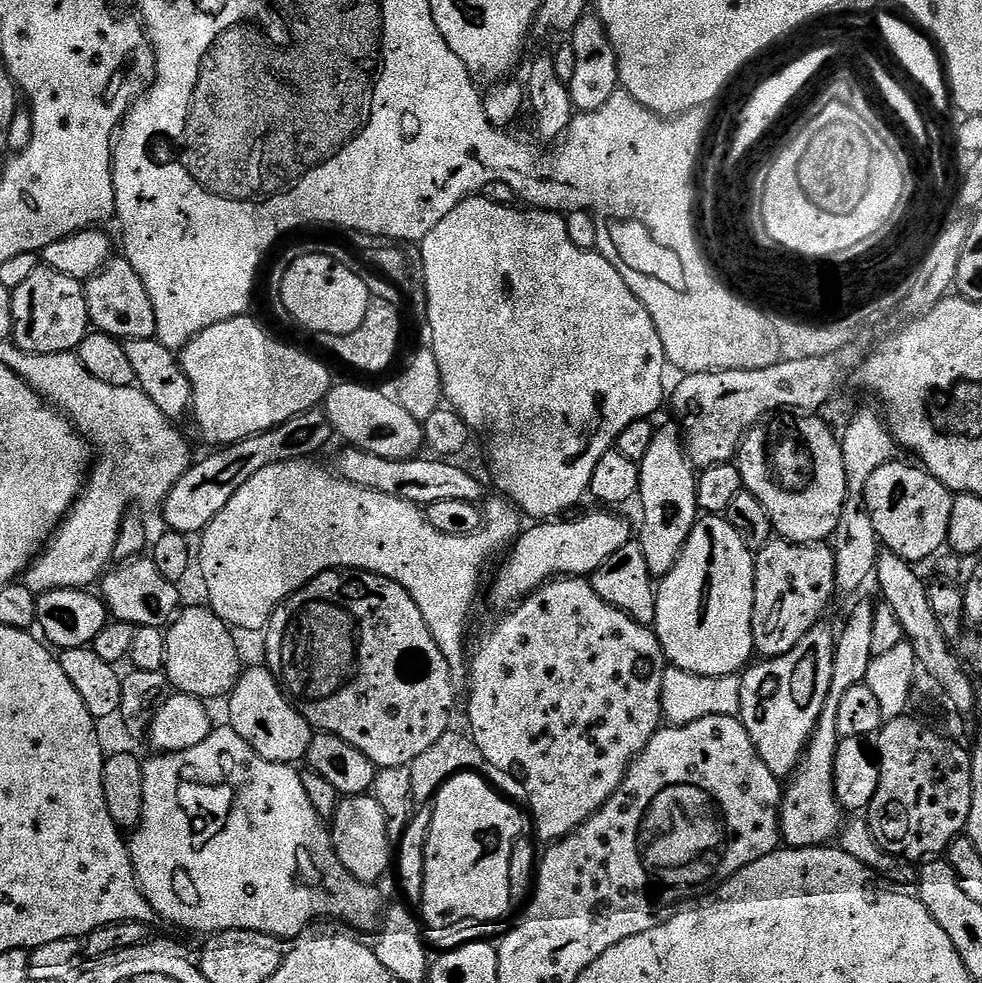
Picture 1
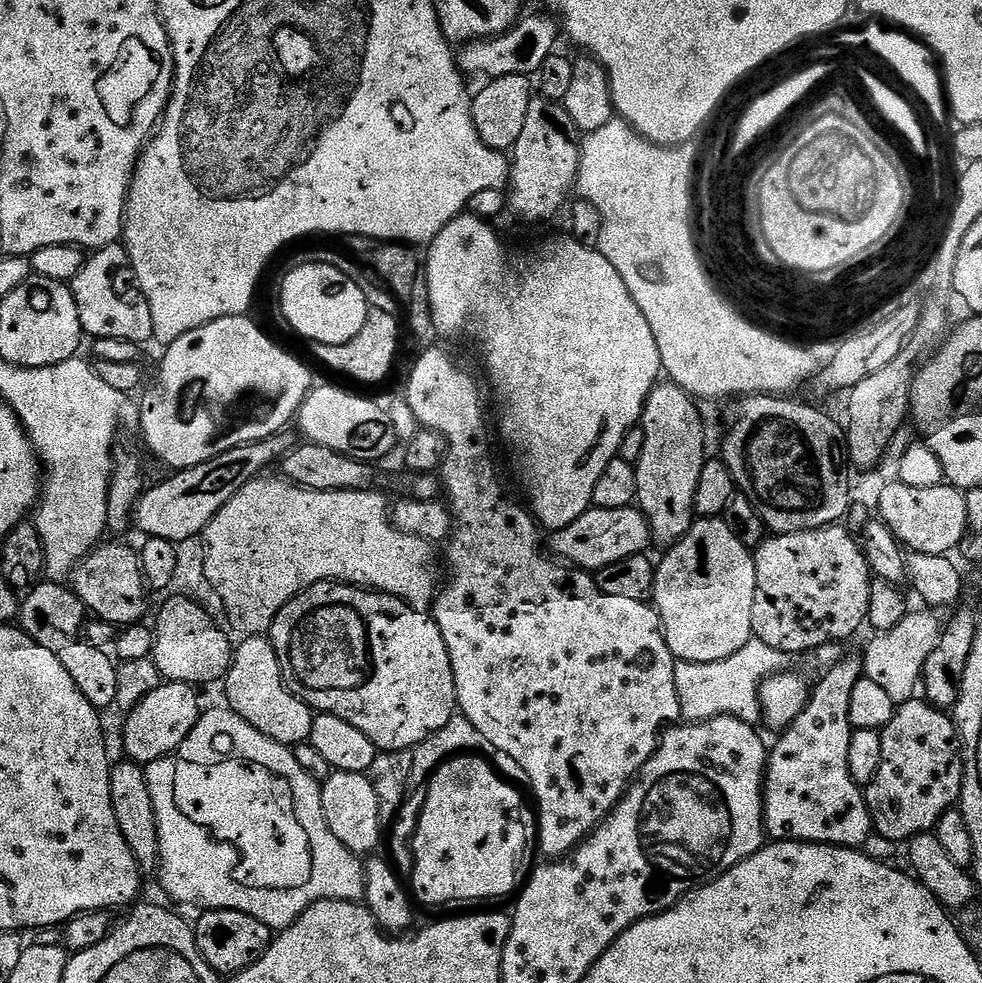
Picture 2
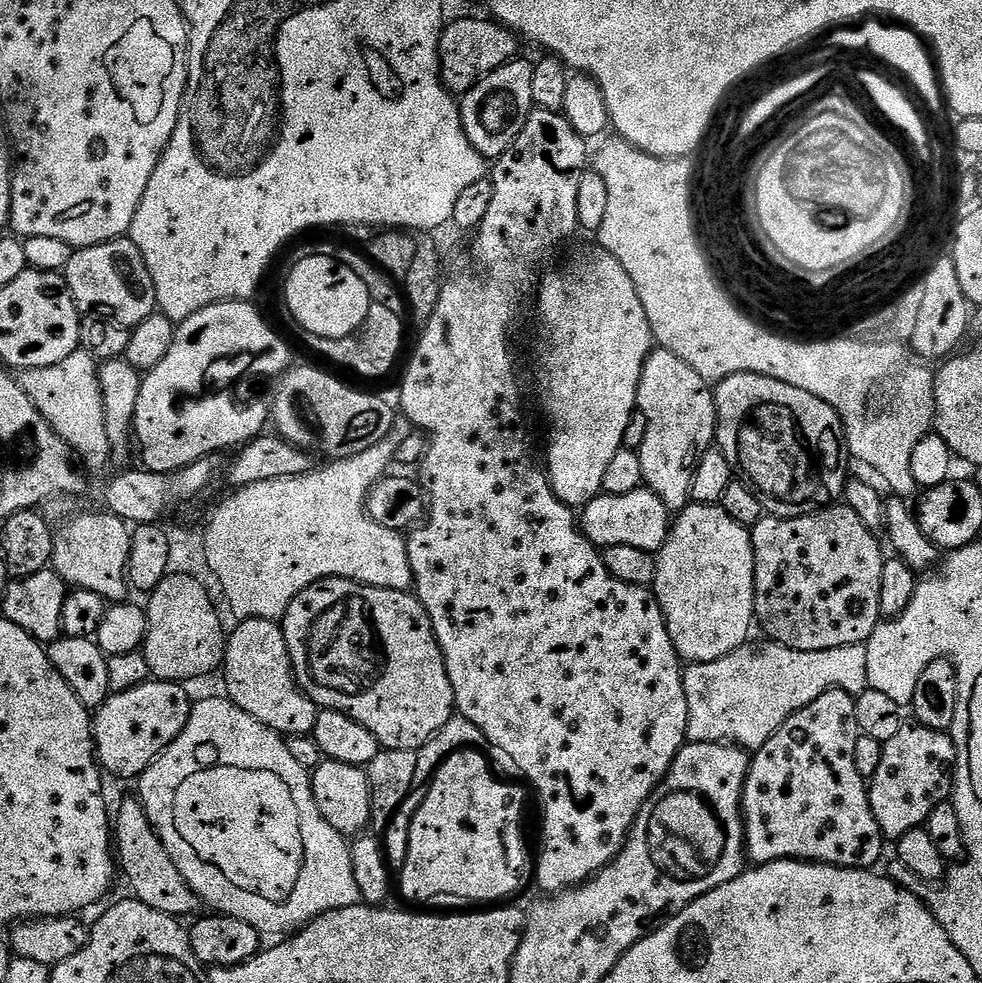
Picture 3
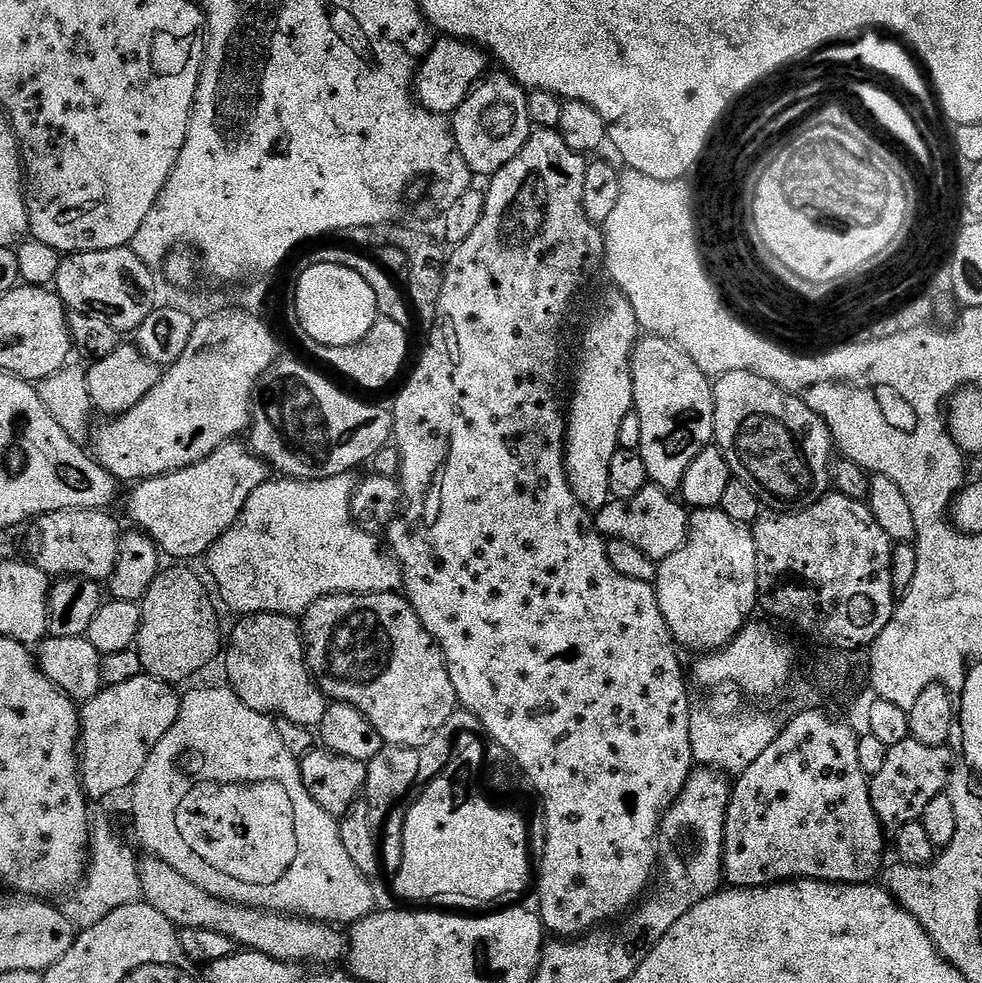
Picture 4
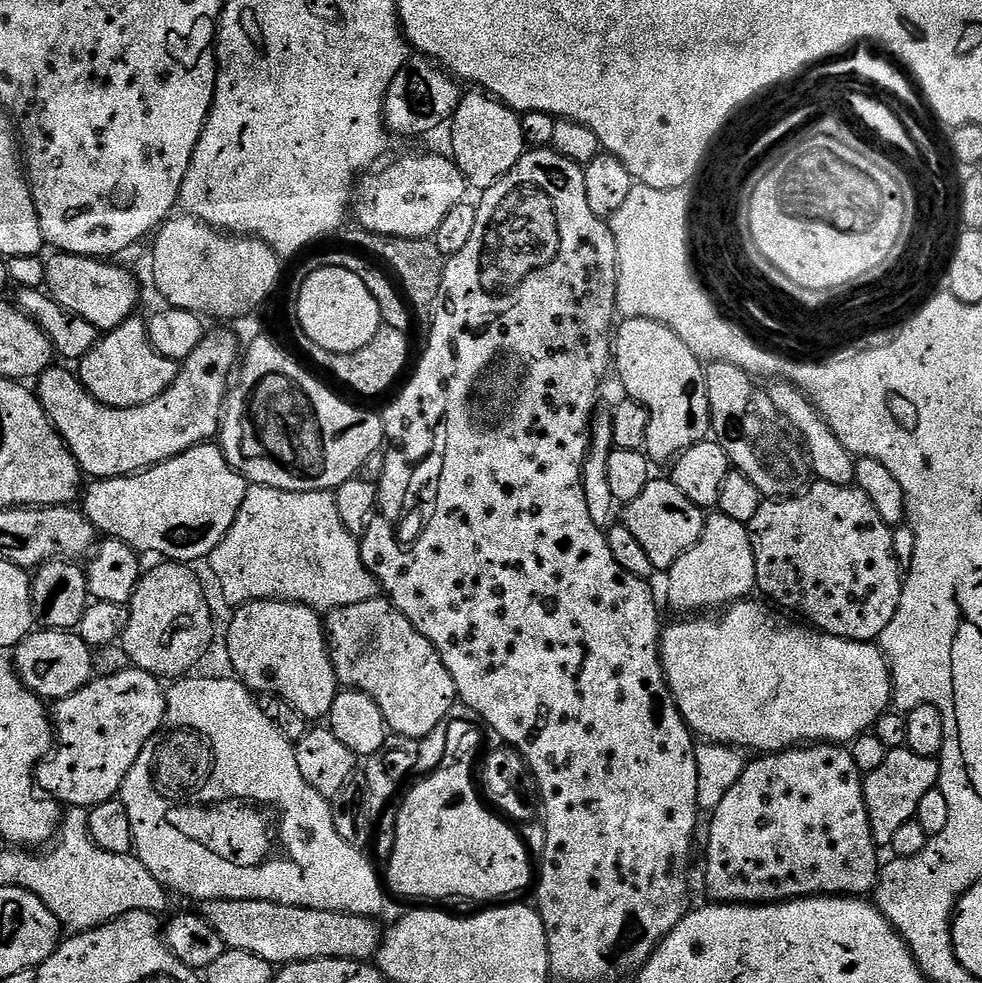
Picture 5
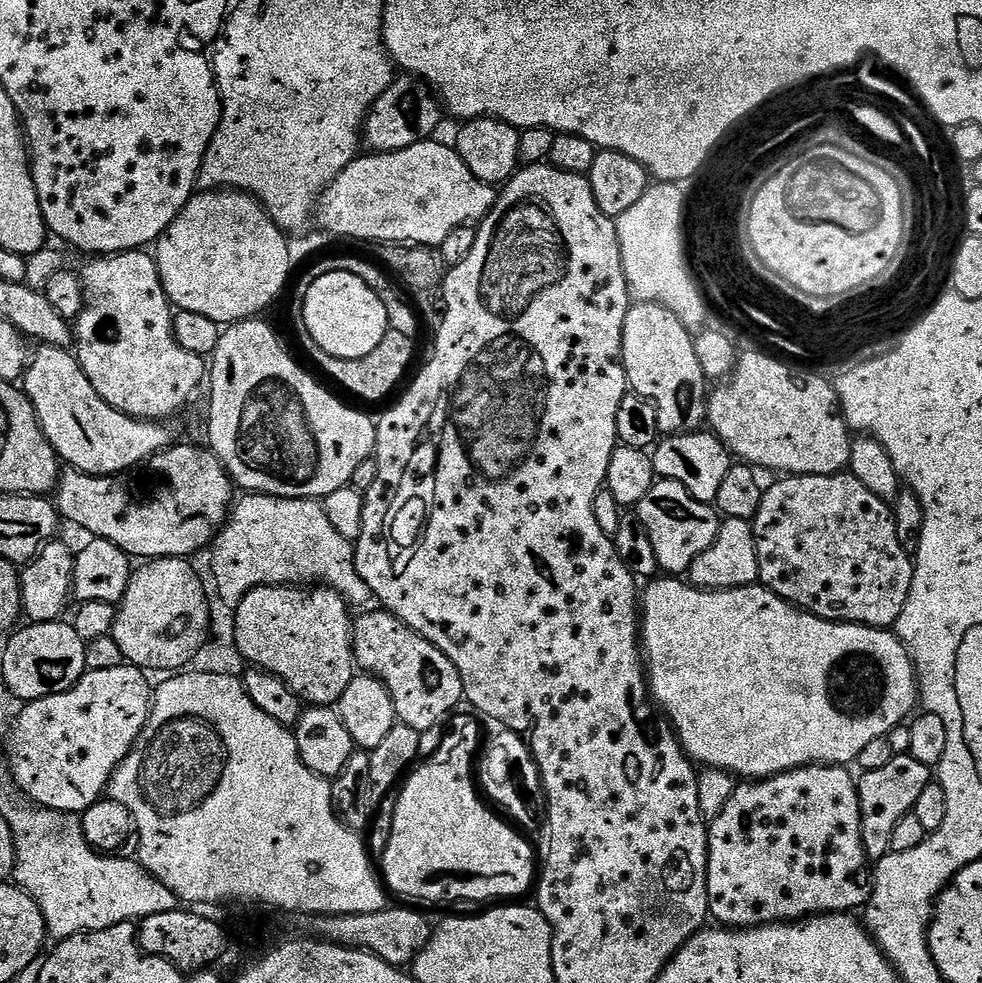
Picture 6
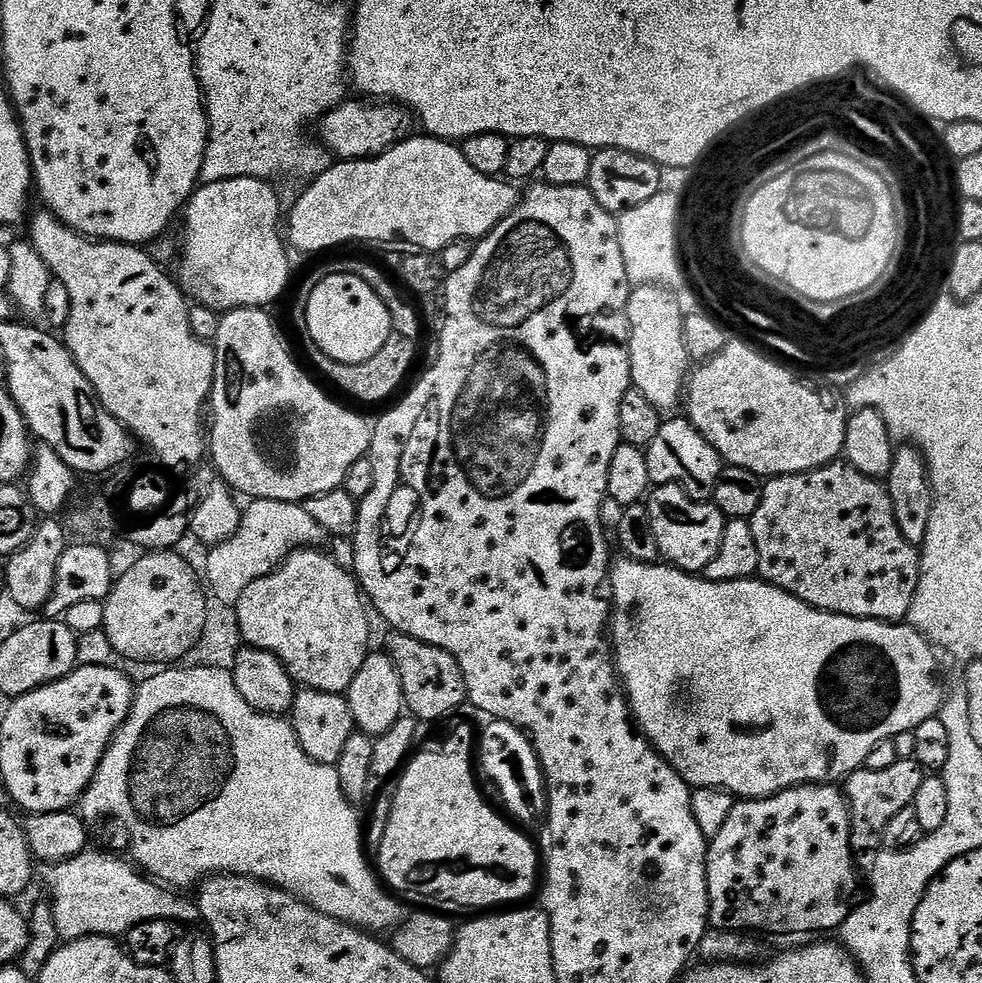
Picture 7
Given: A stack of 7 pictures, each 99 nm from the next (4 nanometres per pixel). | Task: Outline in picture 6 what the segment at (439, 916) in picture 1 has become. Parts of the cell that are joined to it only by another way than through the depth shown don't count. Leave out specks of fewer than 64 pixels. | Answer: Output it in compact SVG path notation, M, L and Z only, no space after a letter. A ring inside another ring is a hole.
M458 741L449 750L448 757L439 760L421 763L411 773L413 776L405 782L400 797L395 797L393 829L390 832L389 844L382 855L382 880L387 891L409 896L412 900L504 902L509 898L523 897L520 895L528 887L533 887L534 877L538 872L537 857L536 860L532 857L532 848L519 836L521 833L507 819L499 820L491 812L493 809L482 799L474 779L474 752L472 756L471 742Z

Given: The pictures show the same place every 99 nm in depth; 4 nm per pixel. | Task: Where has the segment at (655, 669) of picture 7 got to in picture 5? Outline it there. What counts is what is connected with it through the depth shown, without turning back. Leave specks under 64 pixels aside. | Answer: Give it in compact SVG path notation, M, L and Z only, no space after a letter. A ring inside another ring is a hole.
M745 598L721 611L719 614L700 614L695 618L676 618L672 625L663 629L660 637L660 660L664 663L664 676L668 680L668 689L676 700L678 710L684 716L689 728L697 737L714 744L727 744L740 750L753 748L756 754L785 752L788 748L807 745L809 742L827 742L847 745L857 736L865 735L875 729L881 716L889 711L893 703L892 674L888 659L884 657L879 643L866 640L847 640L830 636L811 626L805 626L779 611L773 610L767 603L755 604L755 599Z

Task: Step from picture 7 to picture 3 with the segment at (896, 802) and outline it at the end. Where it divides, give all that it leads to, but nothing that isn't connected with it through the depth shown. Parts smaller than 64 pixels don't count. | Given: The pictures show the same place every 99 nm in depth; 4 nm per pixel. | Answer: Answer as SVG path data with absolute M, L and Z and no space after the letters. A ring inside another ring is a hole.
M905 722L894 738L883 741L882 762L870 778L868 801L881 832L899 838L910 830L927 825L930 810L951 797L956 775L956 743L947 731Z

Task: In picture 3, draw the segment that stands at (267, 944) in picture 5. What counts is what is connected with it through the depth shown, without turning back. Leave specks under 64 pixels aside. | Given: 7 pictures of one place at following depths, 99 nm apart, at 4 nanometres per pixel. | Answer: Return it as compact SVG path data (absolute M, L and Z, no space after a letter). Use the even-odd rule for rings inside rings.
M139 799L124 800L120 809L114 812L114 850L118 855L118 864L122 876L128 879L133 888L135 899L154 910L162 910L162 914L170 914L177 918L185 918L202 901L192 887L185 882L178 866L174 866L174 858L166 850L162 838L152 827L146 810L140 805Z

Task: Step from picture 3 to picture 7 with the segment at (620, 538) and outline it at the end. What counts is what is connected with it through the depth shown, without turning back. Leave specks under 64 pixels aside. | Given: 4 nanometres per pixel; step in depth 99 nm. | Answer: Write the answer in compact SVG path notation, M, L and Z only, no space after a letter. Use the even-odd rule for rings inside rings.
M676 484L653 487L646 503L661 557L671 567L680 568L683 572L700 574L707 570L722 546L726 523L722 510L718 510L715 503L692 500L688 491Z

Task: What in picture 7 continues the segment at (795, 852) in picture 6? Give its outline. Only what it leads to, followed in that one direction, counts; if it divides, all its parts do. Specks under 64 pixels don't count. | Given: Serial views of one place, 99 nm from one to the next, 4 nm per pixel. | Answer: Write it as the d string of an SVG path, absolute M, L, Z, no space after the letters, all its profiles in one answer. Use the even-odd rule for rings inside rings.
M803 784L797 788L787 788L773 796L767 796L761 800L740 800L733 803L730 810L730 818L726 818L726 822L722 826L722 830L718 830L718 834L711 837L708 845L708 918L713 929L723 929L726 932L740 932L747 934L759 934L758 932L769 932L772 936L804 936L807 932L824 932L820 934L828 934L828 931L839 929L840 925L846 922L846 918L852 913L856 896L856 872L852 869L852 859L854 853L852 851L852 831L850 830L850 810L848 809L848 798L836 784Z

